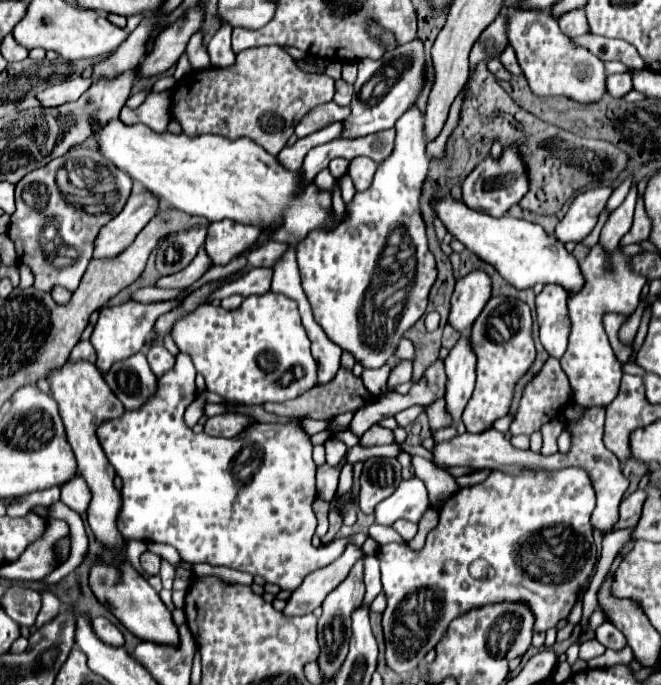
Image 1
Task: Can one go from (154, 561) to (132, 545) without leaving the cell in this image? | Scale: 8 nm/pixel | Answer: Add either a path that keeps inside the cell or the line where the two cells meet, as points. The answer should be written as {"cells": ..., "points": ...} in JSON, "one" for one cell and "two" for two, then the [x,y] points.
{"cells":"two","points":[[145,576],[146,573],[144,572],[144,570],[142,570],[142,566],[140,566],[140,556],[142,556],[142,554],[147,551]]}

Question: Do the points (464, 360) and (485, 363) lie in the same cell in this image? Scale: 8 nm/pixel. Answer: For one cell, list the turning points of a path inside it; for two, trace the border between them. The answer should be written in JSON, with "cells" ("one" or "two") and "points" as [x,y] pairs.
{"cells":"two","points":[[461,420],[462,414],[472,397],[476,379],[476,359],[475,354],[472,352],[472,347],[469,347],[468,334]]}

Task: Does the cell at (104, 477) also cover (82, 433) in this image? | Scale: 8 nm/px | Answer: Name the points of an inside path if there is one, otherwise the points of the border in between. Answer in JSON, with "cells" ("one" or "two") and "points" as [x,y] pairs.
{"cells":"one","points":[[97,473]]}

